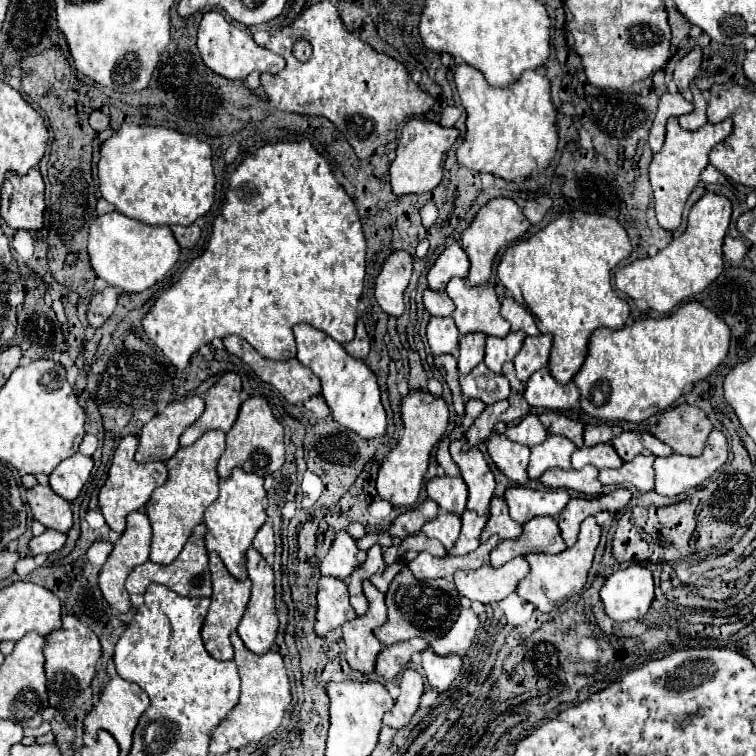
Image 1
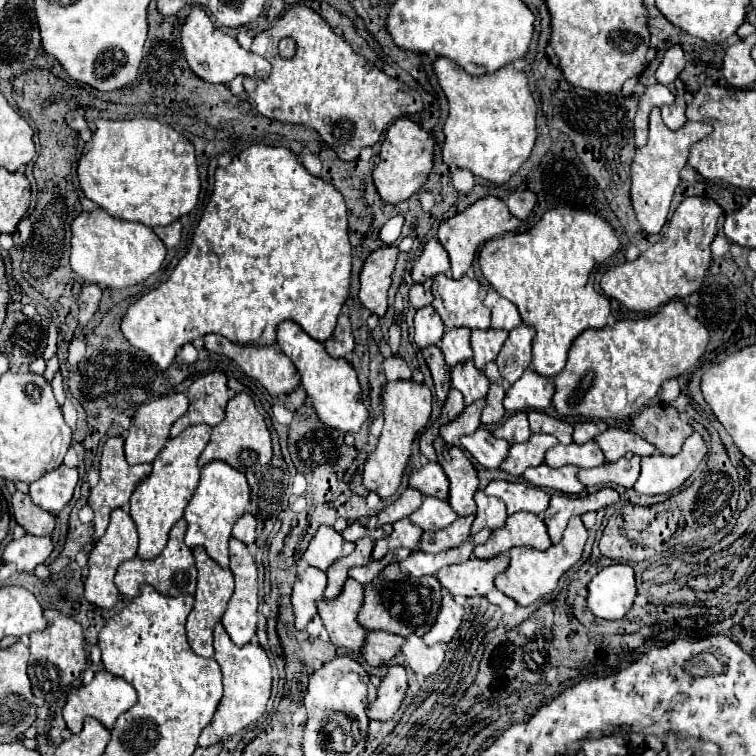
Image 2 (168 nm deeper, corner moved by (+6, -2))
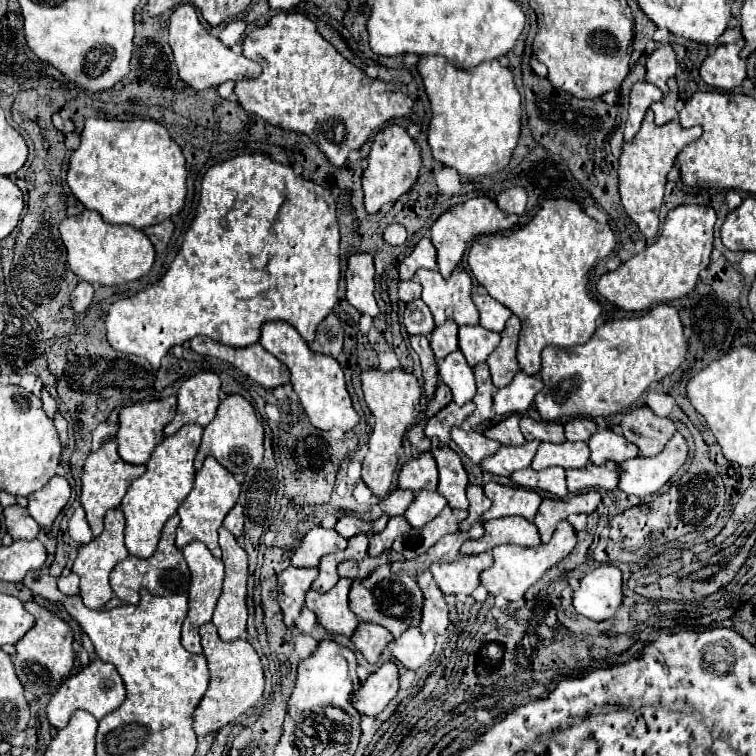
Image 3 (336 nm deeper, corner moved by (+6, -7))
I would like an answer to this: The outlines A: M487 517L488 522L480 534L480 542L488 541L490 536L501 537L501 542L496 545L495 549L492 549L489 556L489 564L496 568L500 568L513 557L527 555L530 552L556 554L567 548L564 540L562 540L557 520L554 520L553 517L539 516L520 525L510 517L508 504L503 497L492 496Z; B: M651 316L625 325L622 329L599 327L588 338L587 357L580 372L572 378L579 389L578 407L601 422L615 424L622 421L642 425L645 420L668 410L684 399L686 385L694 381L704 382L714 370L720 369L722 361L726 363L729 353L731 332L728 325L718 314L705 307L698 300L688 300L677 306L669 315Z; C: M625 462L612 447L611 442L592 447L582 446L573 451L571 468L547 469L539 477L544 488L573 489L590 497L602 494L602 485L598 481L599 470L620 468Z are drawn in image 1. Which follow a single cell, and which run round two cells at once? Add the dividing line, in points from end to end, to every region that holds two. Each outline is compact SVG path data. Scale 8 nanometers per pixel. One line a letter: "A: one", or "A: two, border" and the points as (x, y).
A: two, border (522, 525), (521, 533), (518, 536), (501, 540)
B: one
C: two, border (571, 468), (579, 469), (584, 465), (591, 464), (599, 469)

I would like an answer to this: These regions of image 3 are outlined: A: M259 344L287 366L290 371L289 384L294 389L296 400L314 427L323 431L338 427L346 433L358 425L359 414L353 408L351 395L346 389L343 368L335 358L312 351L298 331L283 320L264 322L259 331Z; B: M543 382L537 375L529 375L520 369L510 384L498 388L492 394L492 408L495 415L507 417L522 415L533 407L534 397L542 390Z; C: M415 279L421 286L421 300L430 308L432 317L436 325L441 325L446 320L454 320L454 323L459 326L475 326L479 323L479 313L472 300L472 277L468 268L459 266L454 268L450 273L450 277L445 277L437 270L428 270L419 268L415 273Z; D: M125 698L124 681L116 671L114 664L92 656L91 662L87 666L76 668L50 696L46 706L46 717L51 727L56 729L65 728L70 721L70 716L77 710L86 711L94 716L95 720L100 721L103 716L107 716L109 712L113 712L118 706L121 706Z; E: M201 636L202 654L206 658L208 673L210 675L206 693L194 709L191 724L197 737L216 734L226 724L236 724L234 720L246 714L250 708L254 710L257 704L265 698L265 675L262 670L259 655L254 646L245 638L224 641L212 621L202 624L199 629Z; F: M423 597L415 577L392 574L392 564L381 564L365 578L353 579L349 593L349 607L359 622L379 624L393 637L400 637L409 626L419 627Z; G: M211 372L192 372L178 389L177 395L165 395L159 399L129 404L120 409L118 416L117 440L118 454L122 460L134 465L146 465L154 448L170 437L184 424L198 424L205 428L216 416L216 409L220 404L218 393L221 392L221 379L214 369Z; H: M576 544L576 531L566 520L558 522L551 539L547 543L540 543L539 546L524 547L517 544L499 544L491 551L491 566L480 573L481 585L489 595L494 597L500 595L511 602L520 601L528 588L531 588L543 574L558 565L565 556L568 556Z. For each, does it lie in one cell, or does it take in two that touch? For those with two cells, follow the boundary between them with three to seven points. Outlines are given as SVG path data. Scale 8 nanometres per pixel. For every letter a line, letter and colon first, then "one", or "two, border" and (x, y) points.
A: one
B: one
C: one
D: one
E: one
F: one
G: two, border (177, 395), (173, 417), (162, 430), (164, 437)
H: one

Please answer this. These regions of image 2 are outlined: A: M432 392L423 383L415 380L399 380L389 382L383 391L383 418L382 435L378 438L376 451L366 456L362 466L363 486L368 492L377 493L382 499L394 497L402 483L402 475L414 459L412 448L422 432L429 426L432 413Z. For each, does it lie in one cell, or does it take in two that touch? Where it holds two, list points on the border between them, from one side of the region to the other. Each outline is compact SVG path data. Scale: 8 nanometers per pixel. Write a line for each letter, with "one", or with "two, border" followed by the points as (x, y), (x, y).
A: one

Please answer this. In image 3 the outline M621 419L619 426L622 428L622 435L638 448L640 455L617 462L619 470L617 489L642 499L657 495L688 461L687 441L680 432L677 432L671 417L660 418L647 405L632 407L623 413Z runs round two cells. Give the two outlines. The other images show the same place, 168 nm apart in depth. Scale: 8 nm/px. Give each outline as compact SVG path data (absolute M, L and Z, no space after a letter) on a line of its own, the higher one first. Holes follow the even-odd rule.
M647 405L634 406L620 421L624 438L638 448L642 456L655 456L677 432L671 417L660 418Z
M675 432L670 440L667 440L663 450L655 454L655 456L647 457L638 455L628 460L617 462L619 470L617 489L642 499L651 495L657 495L657 493L666 488L669 480L677 475L683 464L688 461L688 451L689 447L687 446L686 439L683 438L680 432Z

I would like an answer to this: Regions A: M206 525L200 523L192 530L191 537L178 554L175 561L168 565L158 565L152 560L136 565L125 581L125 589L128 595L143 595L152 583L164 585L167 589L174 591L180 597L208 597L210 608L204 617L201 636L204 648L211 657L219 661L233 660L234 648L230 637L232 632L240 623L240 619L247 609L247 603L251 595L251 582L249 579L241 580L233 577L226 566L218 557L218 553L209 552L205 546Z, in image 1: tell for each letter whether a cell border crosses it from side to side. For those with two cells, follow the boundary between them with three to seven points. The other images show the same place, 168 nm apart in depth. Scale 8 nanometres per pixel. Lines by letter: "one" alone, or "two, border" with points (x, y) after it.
A: two, border (208, 551), (207, 558), (211, 583), (210, 597)

